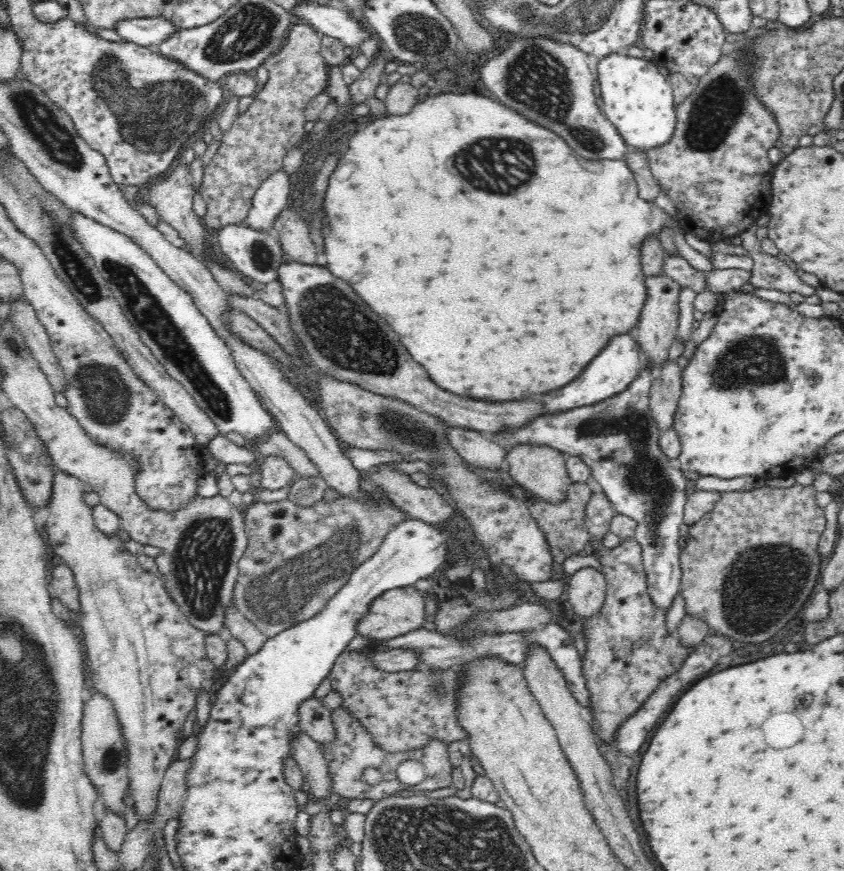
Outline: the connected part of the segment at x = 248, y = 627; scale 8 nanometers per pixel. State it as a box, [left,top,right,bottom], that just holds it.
[223,601,267,656]

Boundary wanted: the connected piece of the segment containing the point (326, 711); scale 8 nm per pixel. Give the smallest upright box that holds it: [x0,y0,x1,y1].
[297,695,333,744]

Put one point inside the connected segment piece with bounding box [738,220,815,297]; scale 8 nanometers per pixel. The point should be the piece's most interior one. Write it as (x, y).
(768, 272)

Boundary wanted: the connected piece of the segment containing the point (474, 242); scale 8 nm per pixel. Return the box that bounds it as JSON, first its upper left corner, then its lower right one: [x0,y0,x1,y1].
[320,92,678,404]

